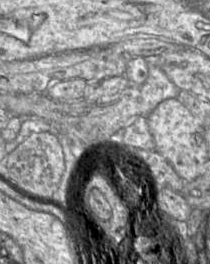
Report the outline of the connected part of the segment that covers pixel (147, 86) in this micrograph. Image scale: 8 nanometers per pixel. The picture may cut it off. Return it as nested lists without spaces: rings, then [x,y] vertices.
[[[145,57],[149,60],[149,74],[146,82],[140,86],[142,93],[142,115],[148,116],[162,101],[177,98],[180,89],[169,79],[157,63],[159,57]]]

